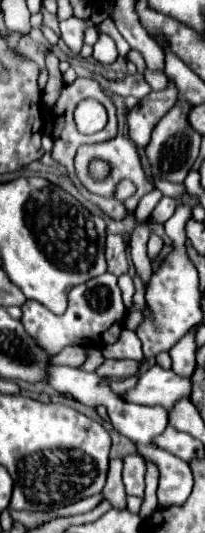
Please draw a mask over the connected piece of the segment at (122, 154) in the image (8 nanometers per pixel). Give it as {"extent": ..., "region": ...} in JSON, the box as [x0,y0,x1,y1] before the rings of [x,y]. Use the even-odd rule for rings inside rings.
{"extent":[74,136,154,212],"region":[[[116,136],[114,140],[108,140],[108,144],[82,146],[82,148],[78,150],[78,154],[76,154],[74,162],[76,162],[76,170],[78,170],[78,178],[80,178],[80,182],[82,182],[82,184],[84,184],[90,192],[100,194],[100,196],[110,196],[110,194],[114,192],[116,184],[118,184],[122,178],[132,180],[132,182],[136,184],[136,194],[134,194],[130,200],[126,200],[126,210],[130,210],[130,212],[134,212],[134,210],[138,208],[138,202],[140,202],[140,198],[142,198],[144,194],[148,194],[148,192],[152,192],[152,190],[154,190],[152,182],[146,178],[146,174],[144,174],[144,170],[142,170],[142,162],[140,162],[138,150],[136,150],[136,146],[132,144],[132,140],[130,140],[130,138]],[[92,160],[104,160],[106,164],[110,164],[110,172],[108,172],[108,176],[106,176],[104,180],[96,180],[96,178],[92,178],[92,176],[90,176],[88,166],[90,166],[90,162],[92,162]]]}

